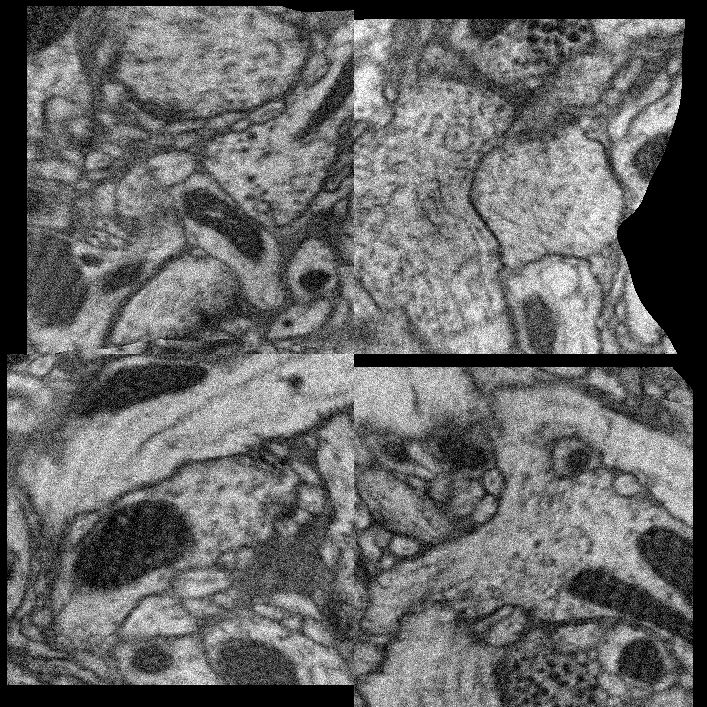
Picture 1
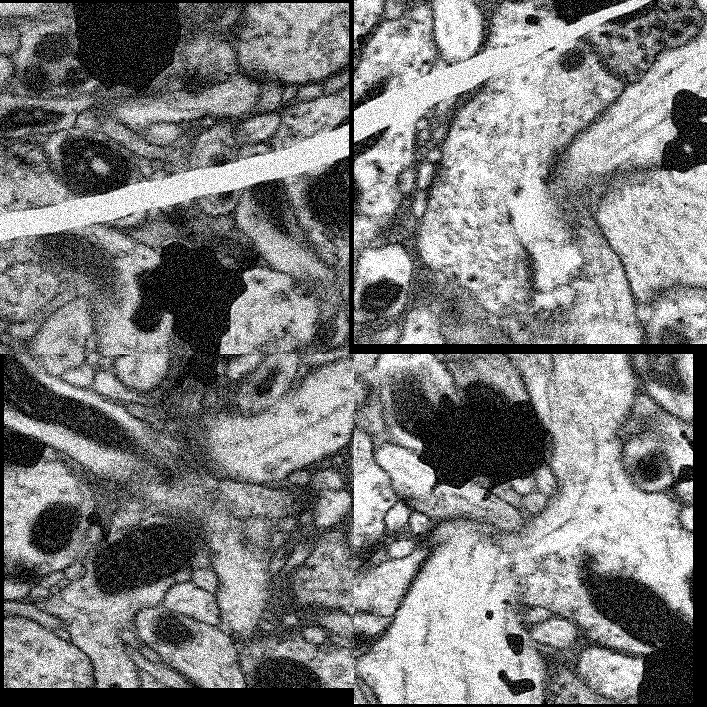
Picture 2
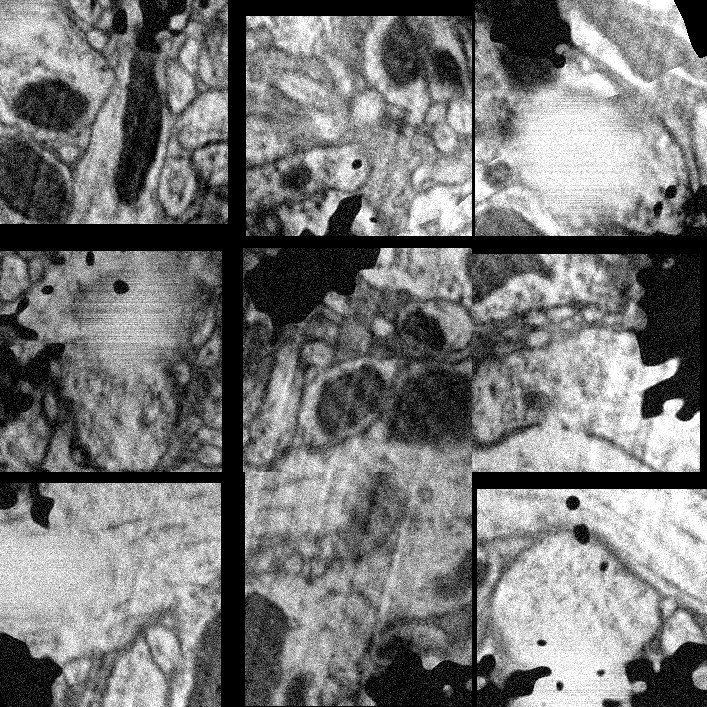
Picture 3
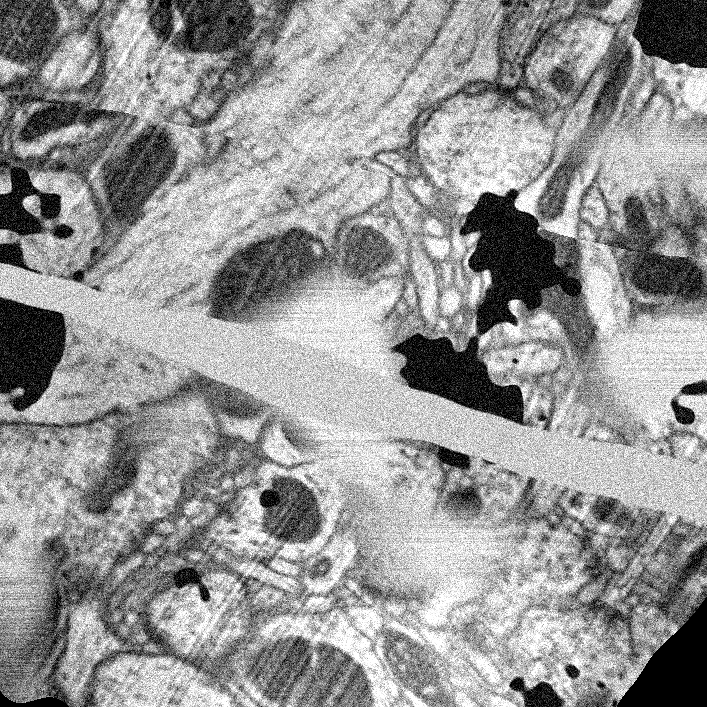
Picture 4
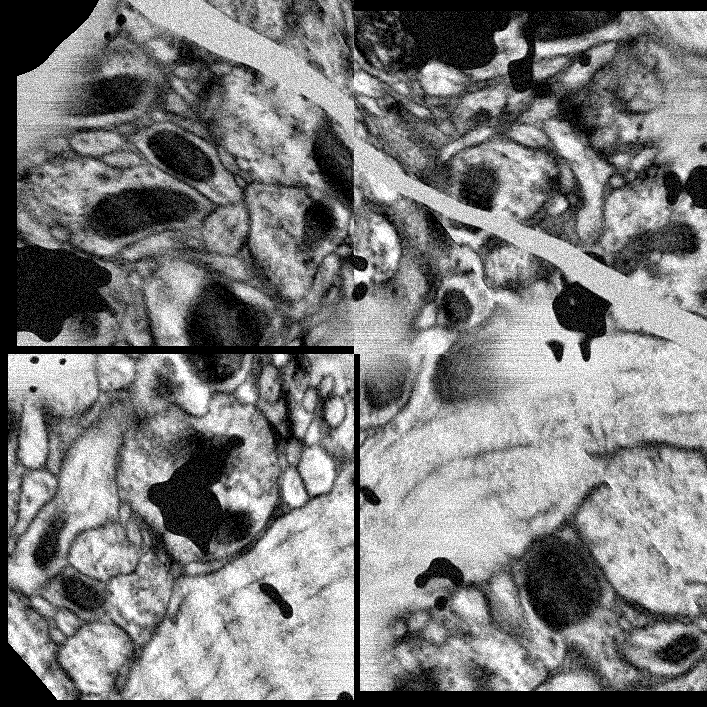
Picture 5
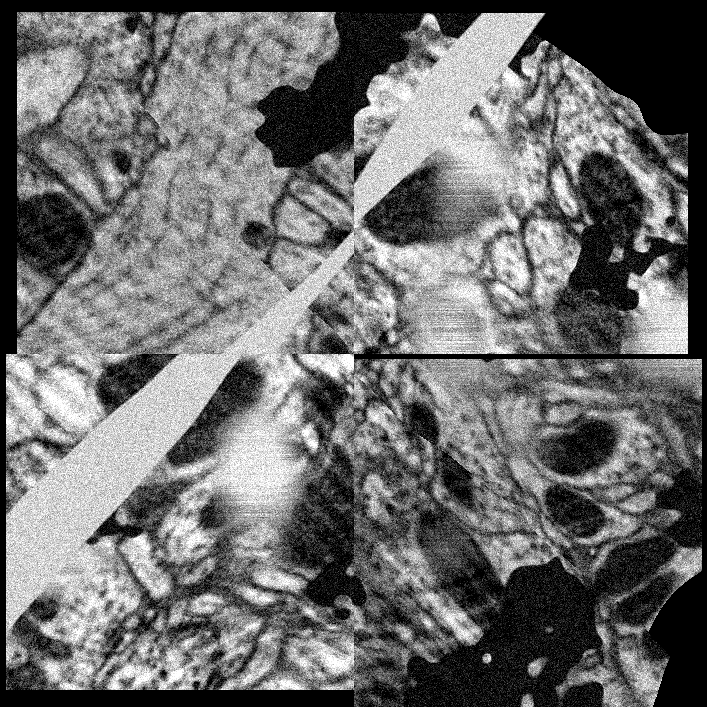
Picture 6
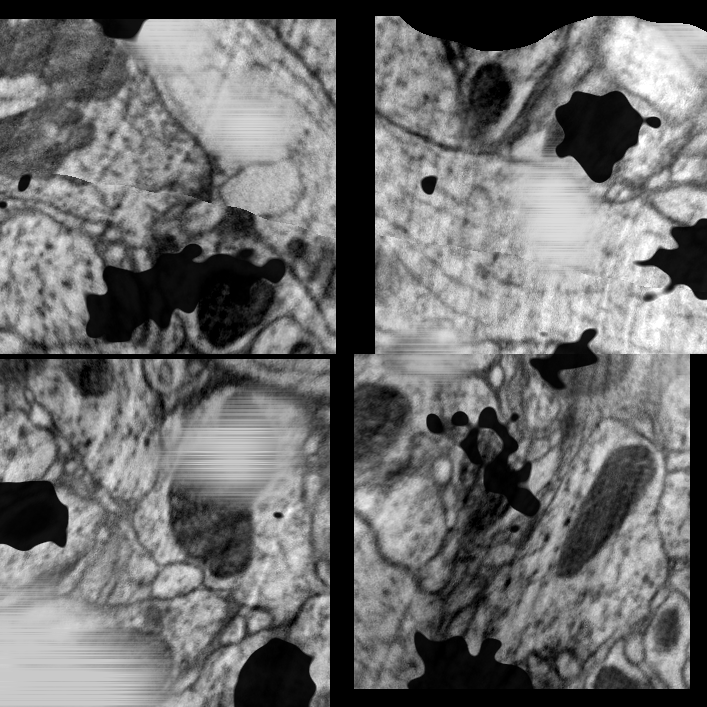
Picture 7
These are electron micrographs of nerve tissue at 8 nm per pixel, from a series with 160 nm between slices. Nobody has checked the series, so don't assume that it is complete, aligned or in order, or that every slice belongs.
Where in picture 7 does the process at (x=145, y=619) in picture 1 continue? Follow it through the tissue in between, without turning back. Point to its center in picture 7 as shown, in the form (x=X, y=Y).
(x=175, y=577)

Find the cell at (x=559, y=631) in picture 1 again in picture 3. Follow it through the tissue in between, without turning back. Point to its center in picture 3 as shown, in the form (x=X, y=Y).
(x=135, y=695)

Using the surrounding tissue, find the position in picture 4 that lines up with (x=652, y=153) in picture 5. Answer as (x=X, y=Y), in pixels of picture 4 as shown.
(x=139, y=563)

